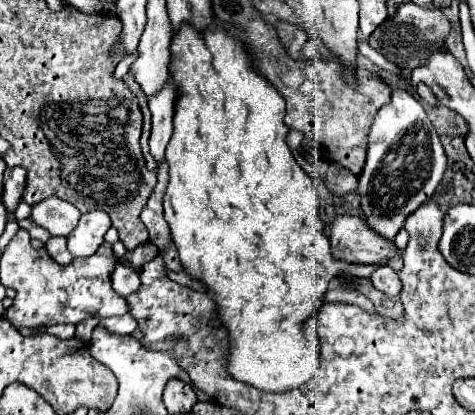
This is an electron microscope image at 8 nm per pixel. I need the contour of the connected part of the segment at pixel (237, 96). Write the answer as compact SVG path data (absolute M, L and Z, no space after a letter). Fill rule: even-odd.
M215 21L207 29L207 33L201 33L201 37L197 37L197 33L193 33L193 29L181 29L181 33L177 33L177 37L171 41L169 69L173 69L173 79L177 81L177 89L181 89L181 101L177 101L177 117L173 119L175 131L171 135L167 151L165 151L165 159L169 163L169 183L167 183L165 197L163 197L163 209L165 209L165 221L169 223L173 243L179 251L179 263L191 279L197 279L199 283L203 283L207 287L209 293L215 295L213 297L215 315L217 315L215 325L225 329L231 339L229 349L227 349L227 365L225 365L227 373L235 381L247 383L247 385L267 391L267 393L291 391L291 389L307 383L319 367L321 347L309 347L309 335L303 331L303 323L321 309L329 281L333 277L337 277L339 273L357 278L370 278L377 266L347 263L339 261L331 255L329 239L327 239L325 227L319 219L319 197L313 189L313 181L295 163L295 159L285 143L285 137L289 133L289 127L283 125L285 99L277 91L269 89L269 85L265 85L265 81L261 81L261 77L257 77L257 73L253 73L253 69L249 69L249 61L245 61L245 53L241 53L241 45L237 45L237 41L233 41L233 37L229 37L229 33L225 33L225 23Z

